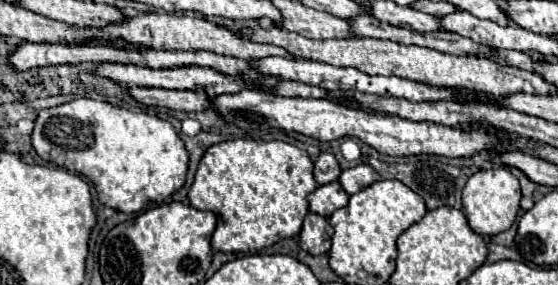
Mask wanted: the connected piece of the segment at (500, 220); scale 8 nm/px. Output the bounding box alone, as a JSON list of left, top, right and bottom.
[462,167,522,237]

